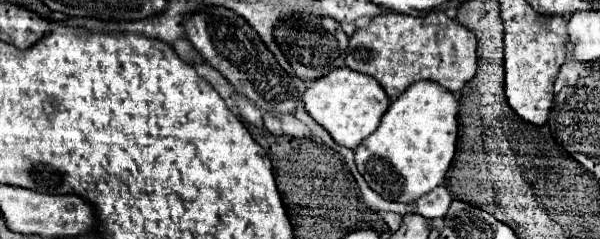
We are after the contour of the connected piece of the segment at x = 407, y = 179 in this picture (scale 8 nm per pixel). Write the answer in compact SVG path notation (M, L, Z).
M420 81L416 85L410 85L410 89L406 89L396 101L390 103L376 133L372 133L366 141L358 145L356 149L358 171L362 173L366 183L386 201L414 203L418 197L444 183L446 171L450 169L450 163L456 153L458 113L460 113L458 97L454 93L448 93L448 89L444 89L442 85L436 85L434 81Z

